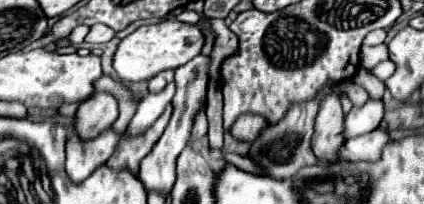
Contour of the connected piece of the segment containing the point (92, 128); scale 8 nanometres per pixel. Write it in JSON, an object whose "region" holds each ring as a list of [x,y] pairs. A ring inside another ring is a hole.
{"region":[[[95,92],[89,100],[79,104],[71,130],[77,136],[83,136],[83,140],[95,138],[117,120],[117,114],[117,100],[107,92]]]}

